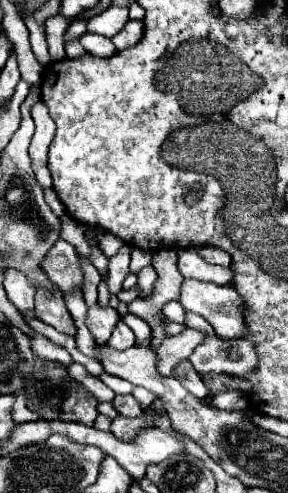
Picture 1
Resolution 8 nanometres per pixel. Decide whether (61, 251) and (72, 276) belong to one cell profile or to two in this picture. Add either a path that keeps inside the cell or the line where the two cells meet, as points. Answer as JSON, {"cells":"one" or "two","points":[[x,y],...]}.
{"cells":"one","points":[[68,253]]}

